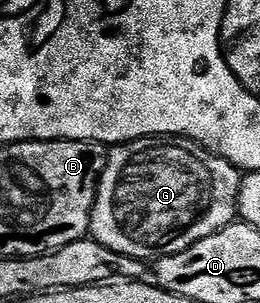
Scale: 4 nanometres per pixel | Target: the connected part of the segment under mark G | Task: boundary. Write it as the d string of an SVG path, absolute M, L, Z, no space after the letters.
M147 138L111 147L106 169L98 179L98 195L94 197L94 209L90 212L89 235L99 244L108 246L108 250L130 256L133 260L150 262L159 256L175 256L188 250L188 246L235 223L239 179L239 169L193 142Z

